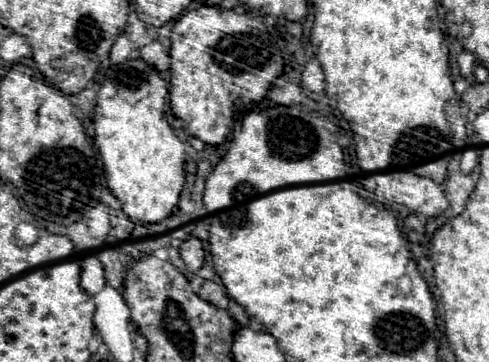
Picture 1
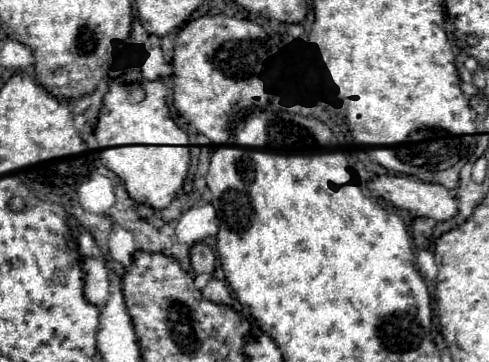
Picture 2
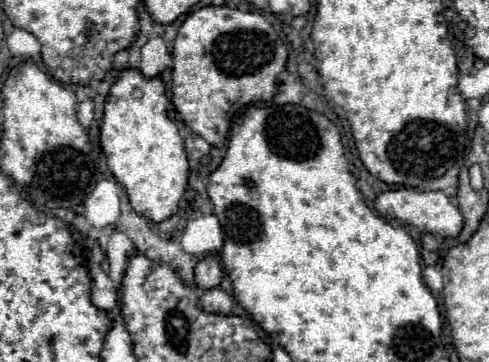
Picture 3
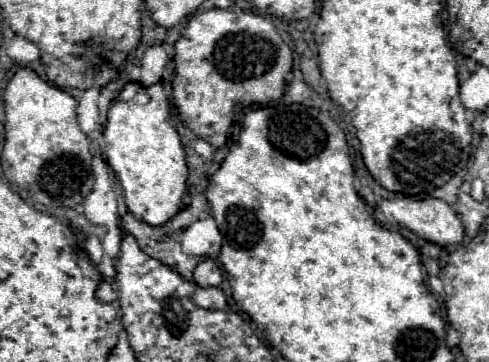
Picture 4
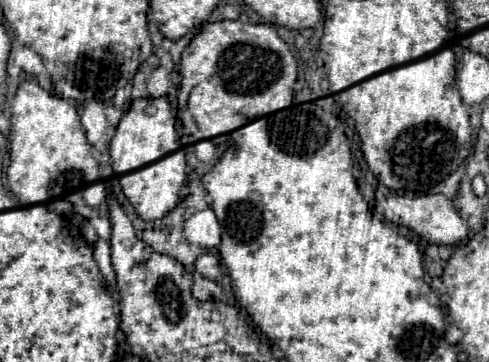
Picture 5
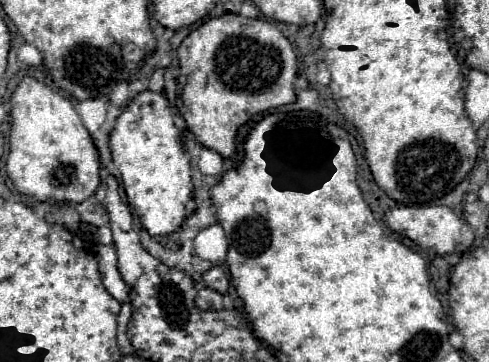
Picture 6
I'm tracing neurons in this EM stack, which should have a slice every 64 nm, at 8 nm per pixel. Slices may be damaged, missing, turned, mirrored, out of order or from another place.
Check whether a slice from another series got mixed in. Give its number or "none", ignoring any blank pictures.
none

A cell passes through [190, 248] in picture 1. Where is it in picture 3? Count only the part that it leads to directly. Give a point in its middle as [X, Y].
[208, 274]

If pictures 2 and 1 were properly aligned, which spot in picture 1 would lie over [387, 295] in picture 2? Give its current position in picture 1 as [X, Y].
[391, 298]

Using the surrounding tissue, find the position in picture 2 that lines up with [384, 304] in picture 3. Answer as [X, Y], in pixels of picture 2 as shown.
[376, 296]

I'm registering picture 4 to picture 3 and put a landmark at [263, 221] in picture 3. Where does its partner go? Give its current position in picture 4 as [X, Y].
[259, 222]

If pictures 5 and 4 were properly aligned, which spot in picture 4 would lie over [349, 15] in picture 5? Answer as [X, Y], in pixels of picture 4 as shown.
[346, 7]

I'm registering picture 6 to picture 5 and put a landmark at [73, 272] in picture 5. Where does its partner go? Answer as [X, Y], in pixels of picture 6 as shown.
[77, 282]

